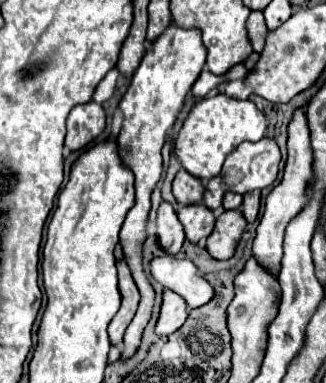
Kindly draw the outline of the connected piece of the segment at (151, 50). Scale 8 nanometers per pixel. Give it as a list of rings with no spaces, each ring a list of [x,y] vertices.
[[[170,23],[166,27],[166,31],[158,39],[154,39],[150,43],[150,47],[146,49],[138,69],[134,71],[134,75],[130,79],[128,91],[120,101],[120,111],[124,113],[124,123],[122,123],[122,131],[118,135],[118,143],[124,143],[124,161],[136,177],[136,203],[130,209],[130,213],[122,225],[120,243],[124,247],[126,259],[130,259],[130,269],[132,269],[134,281],[142,295],[138,311],[124,333],[124,343],[122,343],[124,357],[130,357],[136,351],[136,347],[140,345],[140,335],[150,319],[150,311],[152,311],[152,303],[154,303],[154,289],[148,283],[144,269],[142,269],[142,243],[148,235],[146,219],[148,219],[148,211],[150,211],[150,193],[156,187],[160,173],[162,173],[162,147],[166,141],[166,133],[174,125],[174,121],[184,105],[184,99],[186,99],[190,87],[194,85],[194,81],[198,79],[204,63],[206,63],[206,47],[202,43],[202,33],[194,27],[184,29],[184,27],[178,27],[176,23]]]

